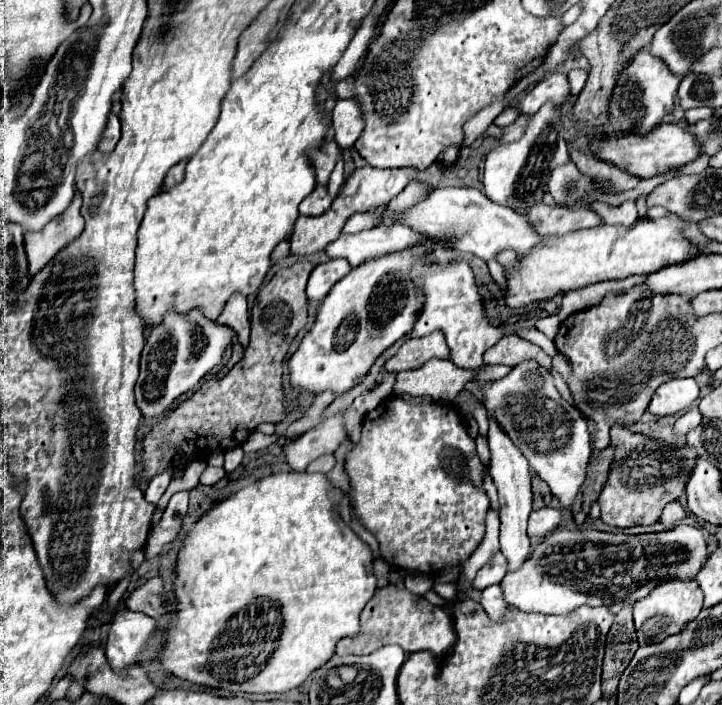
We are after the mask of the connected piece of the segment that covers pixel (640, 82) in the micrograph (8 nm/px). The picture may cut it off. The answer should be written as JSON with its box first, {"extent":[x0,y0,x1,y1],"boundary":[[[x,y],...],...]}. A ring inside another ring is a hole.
{"extent":[611,49,681,135],"boundary":[[[647,49],[639,51],[621,73],[611,99],[611,117],[615,117],[621,125],[619,135],[629,135],[629,131],[635,135],[647,135],[657,129],[663,117],[673,113],[679,81],[681,77],[673,75],[663,61],[653,57]]]}

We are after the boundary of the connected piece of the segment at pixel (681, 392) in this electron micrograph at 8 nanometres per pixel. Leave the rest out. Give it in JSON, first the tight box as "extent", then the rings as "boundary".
{"extent":[649,377,699,415],"boundary":[[[693,377],[667,381],[655,391],[649,411],[653,415],[675,415],[691,407],[695,399],[699,399],[699,385]]]}

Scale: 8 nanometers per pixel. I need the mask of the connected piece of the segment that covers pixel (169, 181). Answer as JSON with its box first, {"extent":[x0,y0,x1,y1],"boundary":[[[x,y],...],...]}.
{"extent":[163,161,185,189],"boundary":[[[185,161],[183,163],[177,163],[175,167],[171,167],[169,169],[169,173],[167,173],[167,177],[165,177],[165,185],[163,185],[163,189],[173,189],[179,181],[183,181],[183,177],[185,177]]]}

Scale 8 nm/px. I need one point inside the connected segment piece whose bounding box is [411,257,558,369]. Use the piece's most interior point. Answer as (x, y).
(451, 303)

